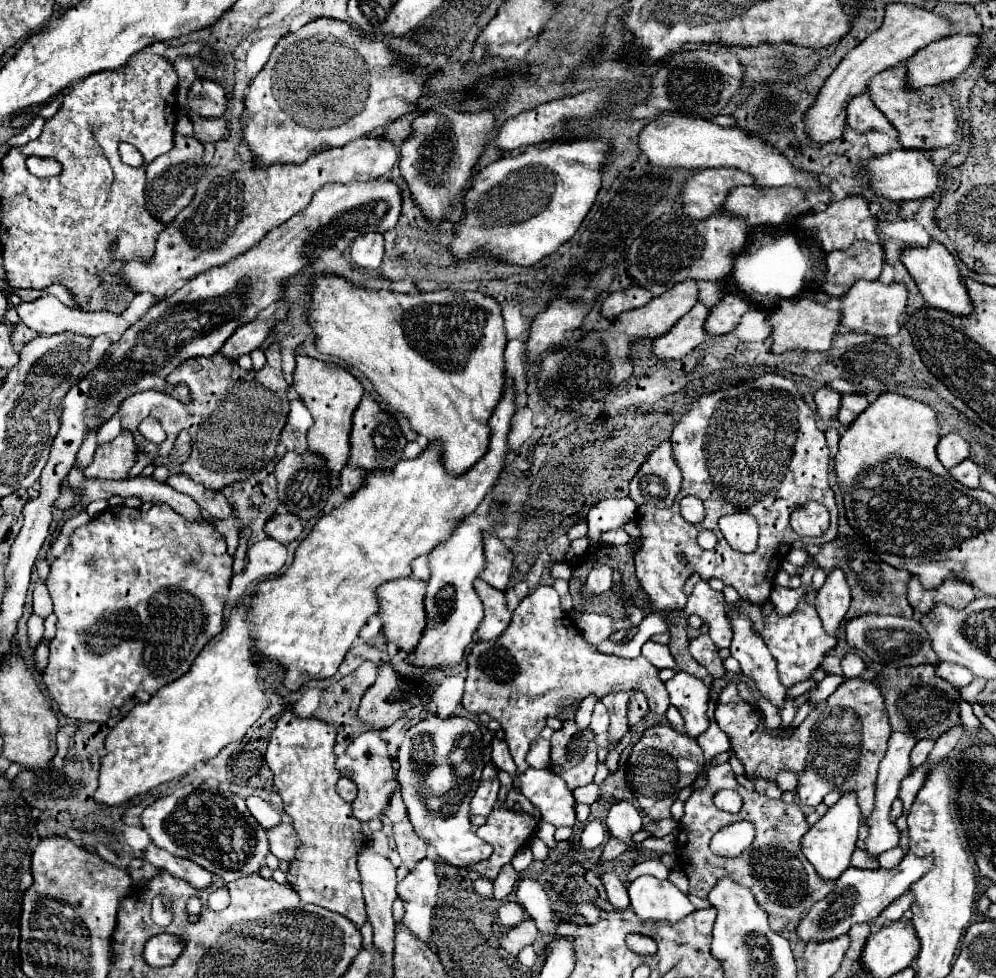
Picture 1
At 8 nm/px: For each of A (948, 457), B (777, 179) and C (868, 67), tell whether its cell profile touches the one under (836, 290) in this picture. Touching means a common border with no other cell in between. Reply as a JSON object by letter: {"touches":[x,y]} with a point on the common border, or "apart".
{"A":"apart","B":"apart","C":"apart"}

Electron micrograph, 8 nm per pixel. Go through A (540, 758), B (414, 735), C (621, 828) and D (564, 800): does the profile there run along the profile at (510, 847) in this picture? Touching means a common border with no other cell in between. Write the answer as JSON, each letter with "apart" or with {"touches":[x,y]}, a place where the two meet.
{"A":"apart","B":{"touches":[485,842]},"C":"apart","D":{"touches":[539,812]}}

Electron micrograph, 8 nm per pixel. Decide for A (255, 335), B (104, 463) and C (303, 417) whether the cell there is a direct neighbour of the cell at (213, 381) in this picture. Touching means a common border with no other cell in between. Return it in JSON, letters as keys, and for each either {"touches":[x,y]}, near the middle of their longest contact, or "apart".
{"A":{"touches":[227,358]},"B":{"touches":[132,438]},"C":{"touches":[285,421]}}

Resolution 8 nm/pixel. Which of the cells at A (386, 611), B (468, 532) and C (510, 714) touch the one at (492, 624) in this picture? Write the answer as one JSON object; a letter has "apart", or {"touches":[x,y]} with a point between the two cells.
{"A":"apart","B":{"touches":[481,604]},"C":{"touches":[500,634]}}

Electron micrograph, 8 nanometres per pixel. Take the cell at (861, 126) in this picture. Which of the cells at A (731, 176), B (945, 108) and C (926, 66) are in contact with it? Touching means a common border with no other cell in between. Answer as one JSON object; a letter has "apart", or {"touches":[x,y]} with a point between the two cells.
{"A":"apart","B":{"touches":[883,114]},"C":"apart"}

